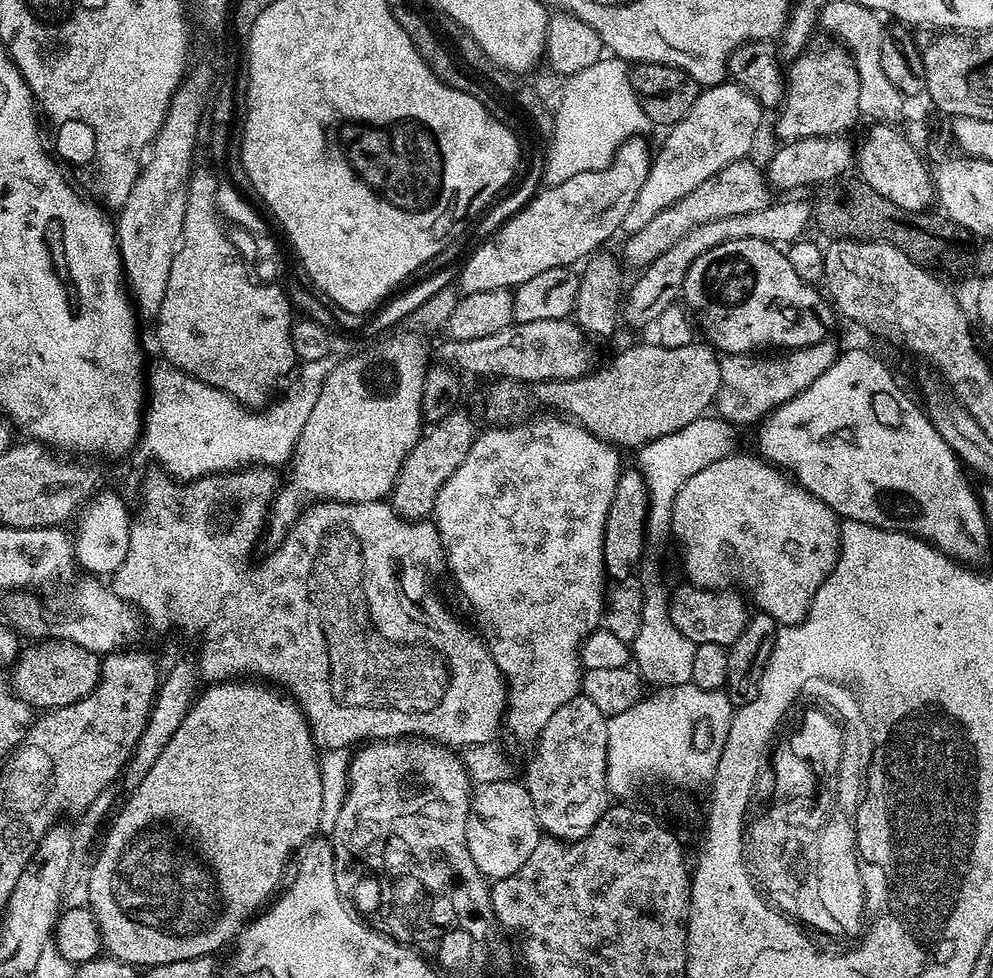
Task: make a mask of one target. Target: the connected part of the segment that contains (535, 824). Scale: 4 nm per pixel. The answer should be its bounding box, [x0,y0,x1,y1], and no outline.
[466,780,542,880]

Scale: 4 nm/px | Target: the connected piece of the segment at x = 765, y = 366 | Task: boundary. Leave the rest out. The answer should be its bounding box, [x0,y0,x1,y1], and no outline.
[718,338,838,426]

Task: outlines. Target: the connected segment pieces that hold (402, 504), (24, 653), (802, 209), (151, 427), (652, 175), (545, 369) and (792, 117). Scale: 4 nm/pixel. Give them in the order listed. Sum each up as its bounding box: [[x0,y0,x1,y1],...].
[[390,408,478,520],[10,639,101,710],[622,200,813,328],[139,357,333,482],[621,82,764,234],[438,318,594,383],[774,46,861,141]]

